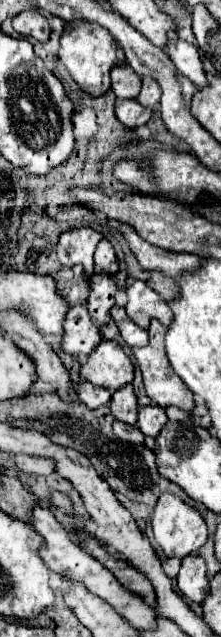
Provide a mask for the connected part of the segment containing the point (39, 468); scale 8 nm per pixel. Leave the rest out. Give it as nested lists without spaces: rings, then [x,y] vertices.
[[[18,455],[16,463],[20,467],[20,471],[24,473],[34,473],[34,475],[50,475],[54,473],[54,461],[48,457],[40,457],[40,455]]]

